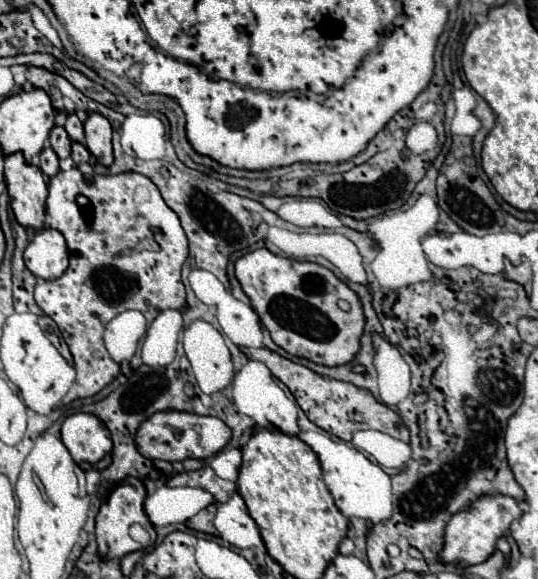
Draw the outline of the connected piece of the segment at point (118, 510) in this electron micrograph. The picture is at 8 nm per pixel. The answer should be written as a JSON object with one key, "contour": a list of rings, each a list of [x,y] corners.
{"contour":[[[127,478],[123,480],[107,498],[107,502],[101,504],[97,516],[95,516],[95,536],[97,536],[97,554],[101,560],[121,560],[125,554],[141,550],[143,546],[137,544],[129,536],[131,524],[141,524],[145,530],[149,530],[151,542],[155,542],[155,528],[149,522],[149,518],[143,512],[143,502],[145,502],[145,486],[137,478]]]}

